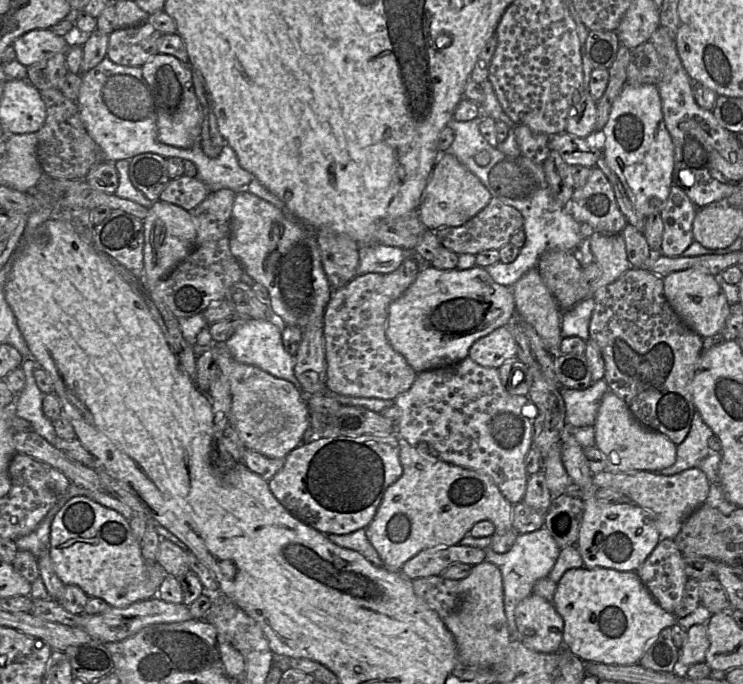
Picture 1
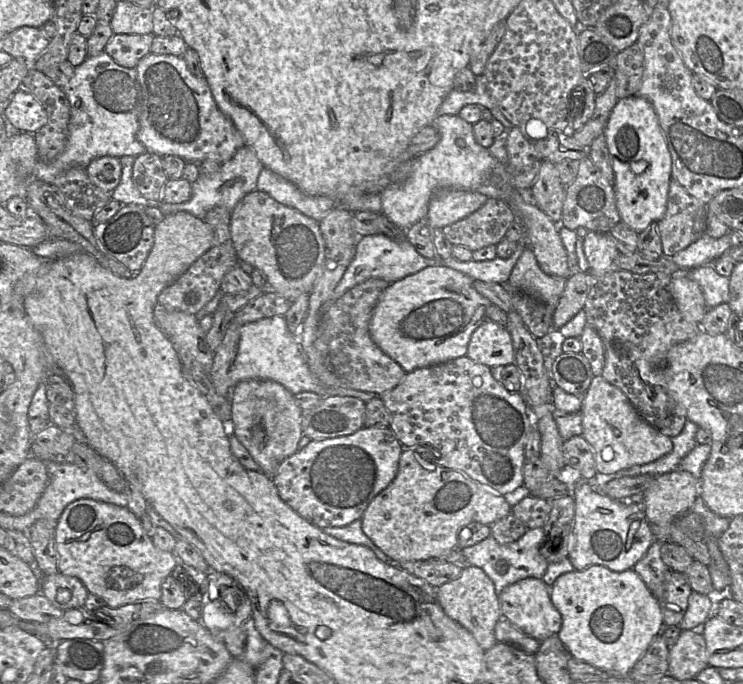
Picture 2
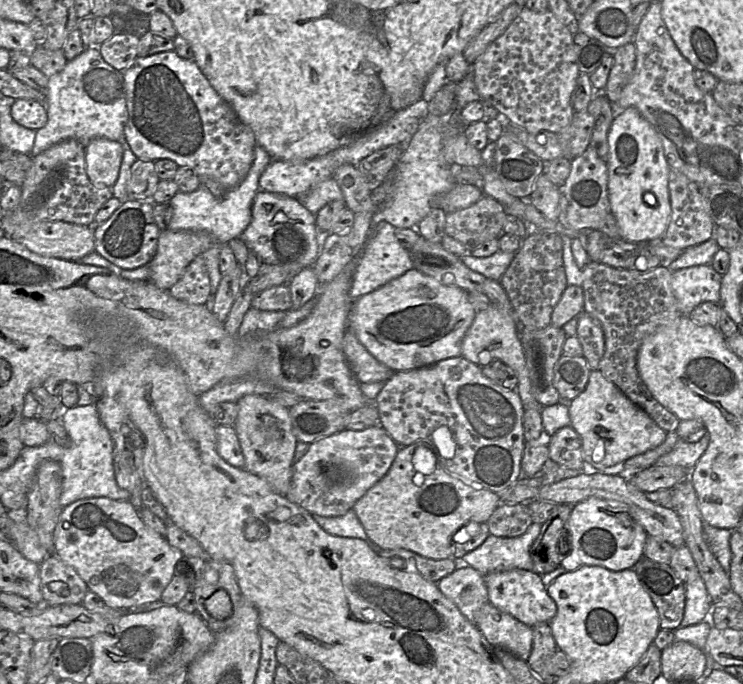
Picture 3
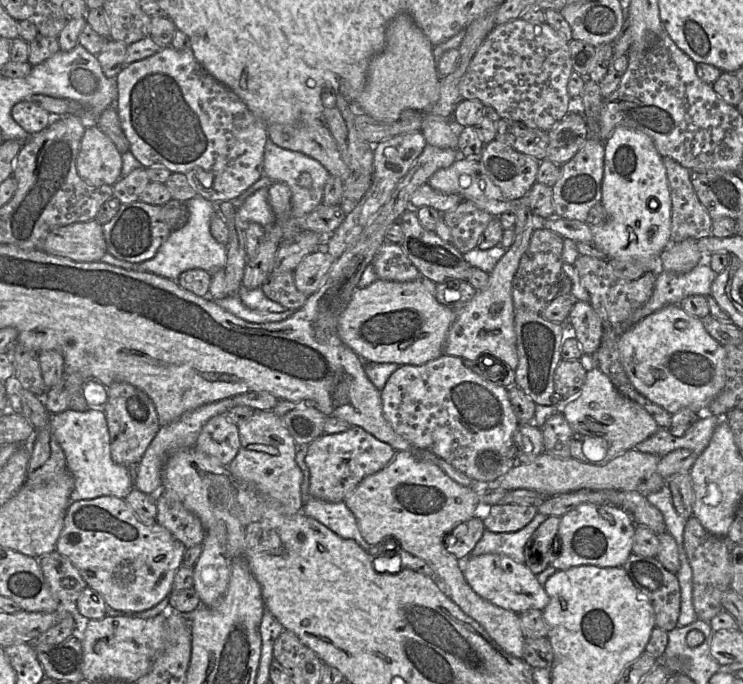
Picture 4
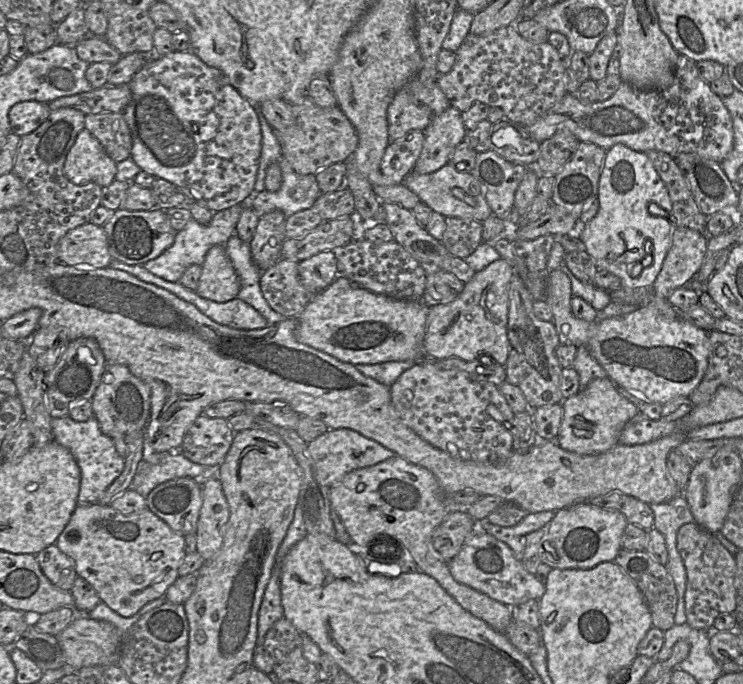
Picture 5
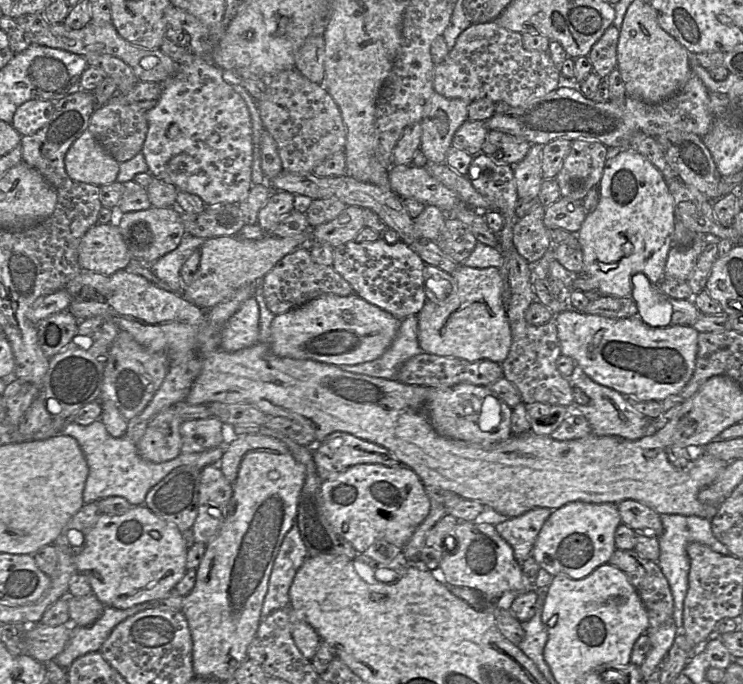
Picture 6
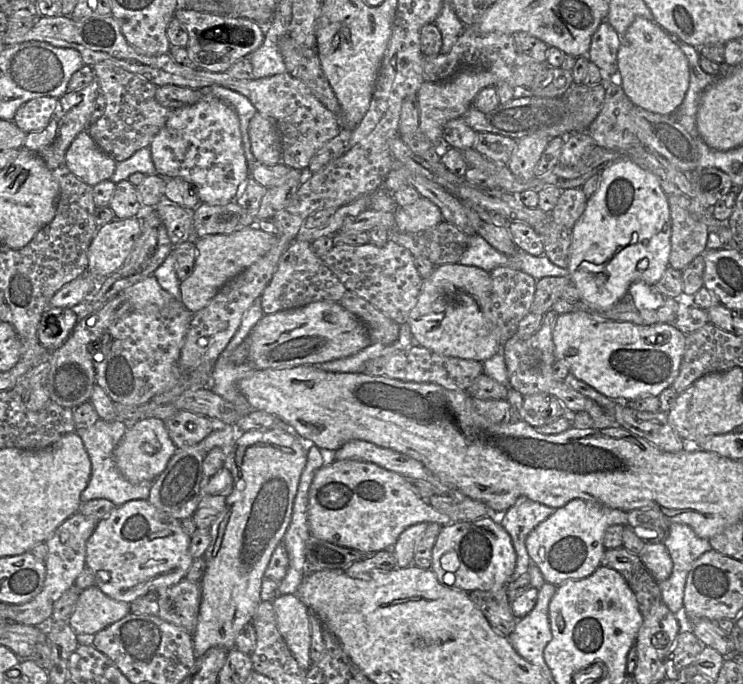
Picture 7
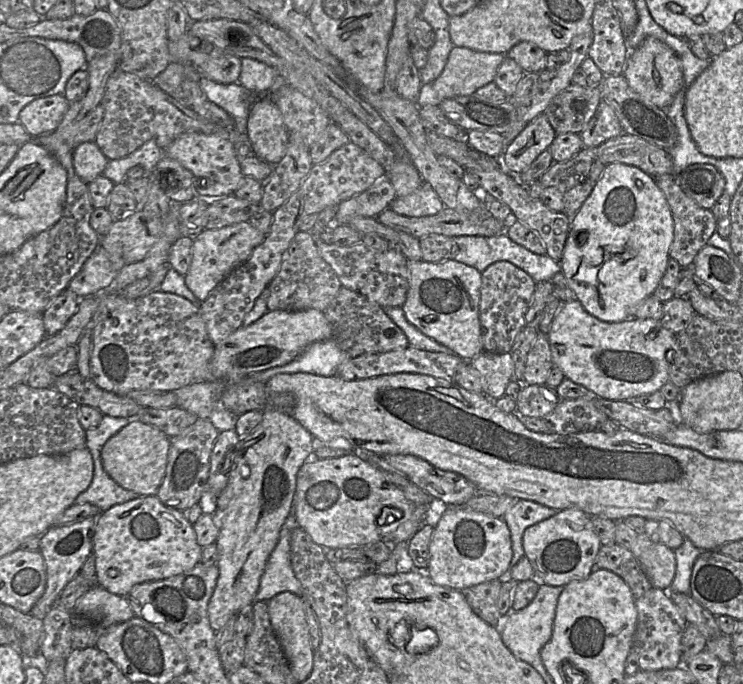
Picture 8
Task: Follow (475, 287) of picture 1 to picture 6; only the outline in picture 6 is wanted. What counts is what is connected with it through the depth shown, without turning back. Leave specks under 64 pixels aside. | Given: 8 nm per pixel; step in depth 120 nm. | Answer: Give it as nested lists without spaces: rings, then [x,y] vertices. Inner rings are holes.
[[[324,294],[276,315],[271,323],[269,344],[279,357],[310,359],[337,366],[355,365],[380,357],[394,340],[400,322],[357,294]]]

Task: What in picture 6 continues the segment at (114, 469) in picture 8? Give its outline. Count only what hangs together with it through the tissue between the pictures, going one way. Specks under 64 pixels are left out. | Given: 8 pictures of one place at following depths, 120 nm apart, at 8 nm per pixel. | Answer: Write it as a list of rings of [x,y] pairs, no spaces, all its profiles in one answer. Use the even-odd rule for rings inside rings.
[[[169,407],[158,413],[137,442],[139,455],[150,462],[162,463],[176,458],[181,450],[180,426],[183,420]]]

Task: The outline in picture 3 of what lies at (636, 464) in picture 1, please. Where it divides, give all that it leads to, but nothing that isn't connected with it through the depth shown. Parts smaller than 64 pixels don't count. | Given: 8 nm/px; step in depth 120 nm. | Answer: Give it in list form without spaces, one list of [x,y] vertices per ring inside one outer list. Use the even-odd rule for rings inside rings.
[[[599,369],[591,371],[585,390],[571,400],[568,407],[570,426],[582,438],[584,460],[593,468],[603,470],[609,475],[624,475],[625,461],[658,447],[667,437],[667,432],[608,380]],[[598,442],[604,444],[604,457],[597,462],[592,458],[592,453]]]

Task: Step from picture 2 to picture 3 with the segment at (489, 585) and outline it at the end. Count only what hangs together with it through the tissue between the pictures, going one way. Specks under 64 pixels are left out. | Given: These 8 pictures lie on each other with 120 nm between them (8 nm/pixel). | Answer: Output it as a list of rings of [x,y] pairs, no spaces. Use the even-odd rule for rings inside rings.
[[[473,567],[456,569],[436,584],[441,593],[472,623],[477,611],[490,603],[484,575]]]

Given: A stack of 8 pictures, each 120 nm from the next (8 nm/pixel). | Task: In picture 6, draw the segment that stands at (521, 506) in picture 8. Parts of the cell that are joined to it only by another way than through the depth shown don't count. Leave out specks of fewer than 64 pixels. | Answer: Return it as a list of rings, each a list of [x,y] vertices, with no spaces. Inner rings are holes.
[[[544,507],[533,508],[494,525],[499,535],[512,547],[514,557],[521,567],[531,555],[536,538],[553,510]]]

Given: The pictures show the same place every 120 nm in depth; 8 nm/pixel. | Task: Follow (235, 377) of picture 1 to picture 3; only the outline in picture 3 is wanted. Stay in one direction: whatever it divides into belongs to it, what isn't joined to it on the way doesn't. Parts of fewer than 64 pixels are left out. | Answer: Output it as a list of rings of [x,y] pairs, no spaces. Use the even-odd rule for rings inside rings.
[[[254,394],[242,397],[236,404],[238,414],[233,427],[244,455],[244,469],[264,479],[275,492],[285,496],[292,479],[293,458],[298,442],[293,432],[289,409],[268,396]]]

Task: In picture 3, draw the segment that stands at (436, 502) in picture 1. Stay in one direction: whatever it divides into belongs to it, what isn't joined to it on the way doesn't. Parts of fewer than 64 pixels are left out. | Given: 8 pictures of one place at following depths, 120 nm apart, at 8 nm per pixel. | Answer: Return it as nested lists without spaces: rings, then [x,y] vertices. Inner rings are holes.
[[[411,444],[408,446],[400,446],[396,457],[390,466],[386,475],[380,479],[374,486],[372,486],[363,497],[361,497],[353,506],[352,510],[355,512],[356,516],[358,517],[361,525],[363,526],[368,538],[374,542],[376,545],[382,548],[382,550],[394,550],[394,549],[405,549],[412,551],[420,556],[430,558],[430,559],[446,559],[452,558],[454,554],[454,541],[453,536],[455,532],[460,529],[461,527],[465,527],[465,525],[469,522],[477,522],[477,523],[487,523],[488,519],[497,508],[497,506],[502,502],[498,493],[484,489],[478,488],[473,486],[473,484],[467,483],[466,481],[462,480],[461,478],[454,476],[447,472],[440,464],[437,463],[435,470],[428,474],[423,475],[417,472],[413,465],[413,456],[416,449],[419,446],[425,444]]]

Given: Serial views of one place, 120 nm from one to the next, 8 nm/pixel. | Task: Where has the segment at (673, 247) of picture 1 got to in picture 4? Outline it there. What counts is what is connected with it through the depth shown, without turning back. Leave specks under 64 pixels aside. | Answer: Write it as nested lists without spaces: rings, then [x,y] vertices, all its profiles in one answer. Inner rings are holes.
[[[663,157],[672,200],[671,241],[712,236],[713,219],[699,200],[691,171],[670,157]]]

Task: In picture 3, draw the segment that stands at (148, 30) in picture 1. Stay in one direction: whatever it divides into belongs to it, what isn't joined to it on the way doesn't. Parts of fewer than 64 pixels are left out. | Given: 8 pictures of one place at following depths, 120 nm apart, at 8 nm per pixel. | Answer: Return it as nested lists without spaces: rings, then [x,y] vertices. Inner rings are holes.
[[[115,32],[99,46],[103,59],[117,70],[125,71],[138,57],[140,37],[126,32]]]

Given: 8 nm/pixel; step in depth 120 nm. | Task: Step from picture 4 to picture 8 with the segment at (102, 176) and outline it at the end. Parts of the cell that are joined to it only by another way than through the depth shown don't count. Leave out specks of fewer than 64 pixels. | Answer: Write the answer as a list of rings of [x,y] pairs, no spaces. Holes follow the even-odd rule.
[[[84,142],[73,152],[75,172],[86,184],[103,175],[108,161],[95,142]]]

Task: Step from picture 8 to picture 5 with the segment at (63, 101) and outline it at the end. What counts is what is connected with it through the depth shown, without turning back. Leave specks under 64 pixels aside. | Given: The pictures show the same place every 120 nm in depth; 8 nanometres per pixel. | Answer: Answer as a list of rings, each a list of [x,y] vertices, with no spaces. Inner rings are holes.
[[[34,100],[16,103],[9,112],[14,134],[23,137],[38,129],[50,116],[48,104]]]

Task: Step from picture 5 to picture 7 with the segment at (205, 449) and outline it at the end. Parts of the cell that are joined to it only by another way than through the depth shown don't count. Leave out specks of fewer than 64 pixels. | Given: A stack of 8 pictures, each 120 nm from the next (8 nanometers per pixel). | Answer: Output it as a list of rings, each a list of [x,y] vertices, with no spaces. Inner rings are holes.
[[[178,410],[163,421],[177,449],[197,445],[213,431],[210,418],[190,411]]]

